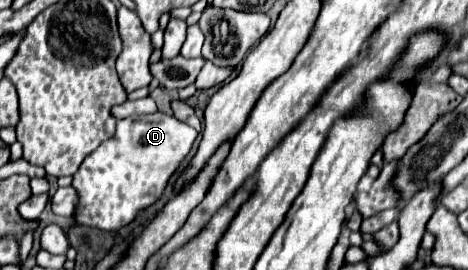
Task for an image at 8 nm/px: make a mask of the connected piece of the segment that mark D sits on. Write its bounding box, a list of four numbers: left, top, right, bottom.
[72,111,196,231]

